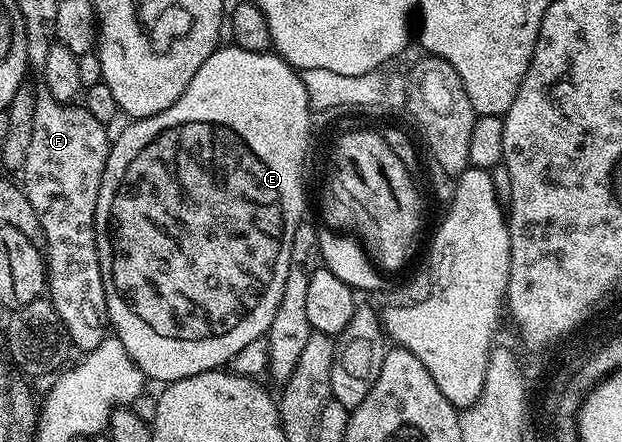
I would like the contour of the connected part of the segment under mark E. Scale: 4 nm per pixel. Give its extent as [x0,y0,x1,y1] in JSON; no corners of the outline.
[94,44,312,384]

